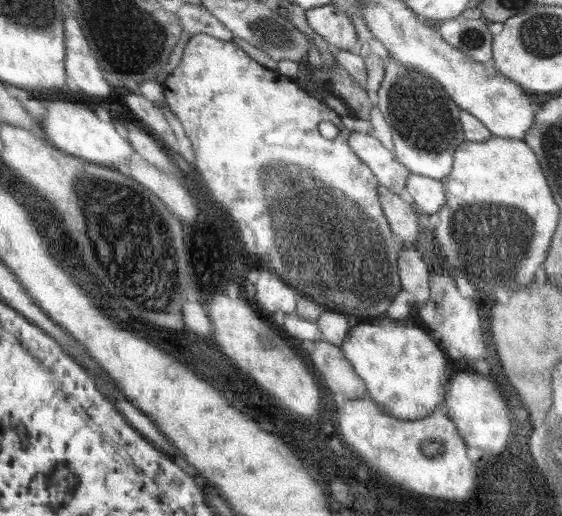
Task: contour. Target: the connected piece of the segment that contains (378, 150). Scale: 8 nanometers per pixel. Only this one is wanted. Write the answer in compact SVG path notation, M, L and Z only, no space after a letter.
M354 131L350 134L349 143L354 154L370 167L382 186L397 195L404 190L412 172L397 159L393 151L386 149L371 133Z

